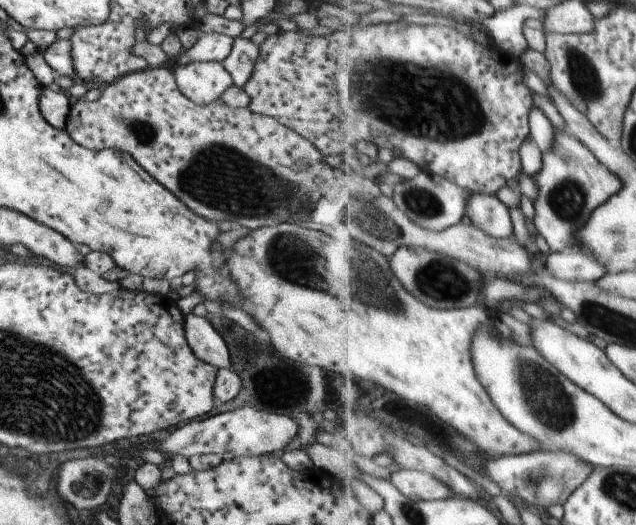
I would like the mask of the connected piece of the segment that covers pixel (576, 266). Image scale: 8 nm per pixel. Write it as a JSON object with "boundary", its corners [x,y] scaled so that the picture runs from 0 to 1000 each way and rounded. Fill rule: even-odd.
{"boundary":[[[907,474],[865,478],[854,499],[868,526],[901,539],[936,539],[954,520],[954,512],[945,501],[939,501],[929,490],[929,482],[923,482],[920,474],[917,478],[907,478]]]}

